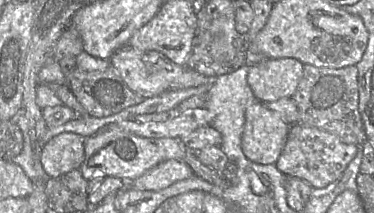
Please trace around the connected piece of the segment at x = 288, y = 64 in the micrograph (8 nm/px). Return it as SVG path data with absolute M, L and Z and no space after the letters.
M268 58L249 67L247 82L255 98L269 103L291 98L303 76L304 64L294 58Z

